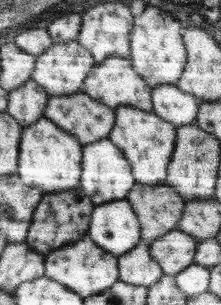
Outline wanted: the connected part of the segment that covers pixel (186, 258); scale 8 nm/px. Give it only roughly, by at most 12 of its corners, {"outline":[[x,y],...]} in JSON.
{"outline":[[177,228],[149,246],[165,275],[194,263],[200,242]]}

